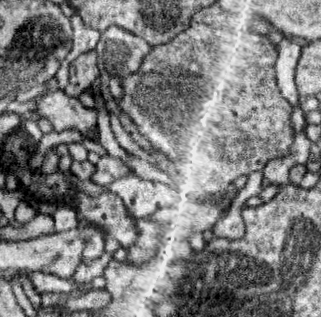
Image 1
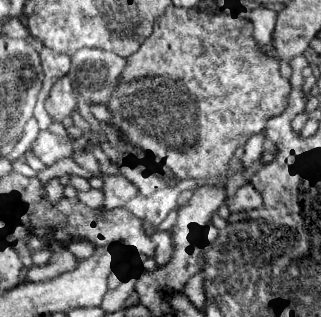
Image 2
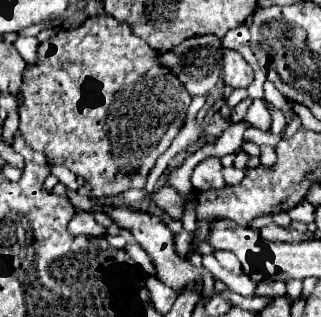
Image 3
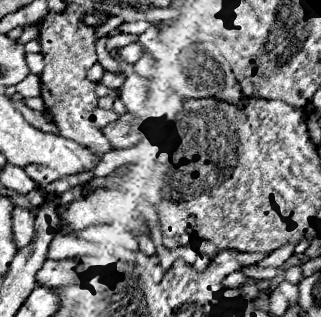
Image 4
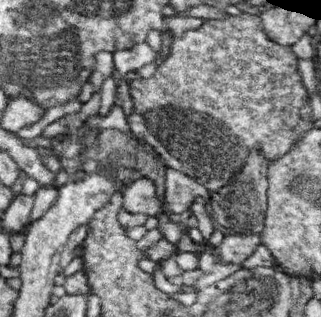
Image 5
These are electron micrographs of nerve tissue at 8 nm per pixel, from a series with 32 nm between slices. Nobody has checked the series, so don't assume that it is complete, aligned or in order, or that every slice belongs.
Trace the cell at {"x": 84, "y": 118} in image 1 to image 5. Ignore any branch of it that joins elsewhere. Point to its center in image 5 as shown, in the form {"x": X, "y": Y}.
{"x": 188, "y": 262}

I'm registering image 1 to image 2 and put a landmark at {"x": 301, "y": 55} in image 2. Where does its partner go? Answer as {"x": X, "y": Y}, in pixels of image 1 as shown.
{"x": 315, "y": 99}

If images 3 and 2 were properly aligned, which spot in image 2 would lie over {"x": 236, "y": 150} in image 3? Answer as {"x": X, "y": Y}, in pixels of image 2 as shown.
{"x": 84, "y": 173}

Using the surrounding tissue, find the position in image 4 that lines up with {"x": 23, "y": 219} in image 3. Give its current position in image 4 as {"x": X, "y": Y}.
{"x": 189, "y": 305}

